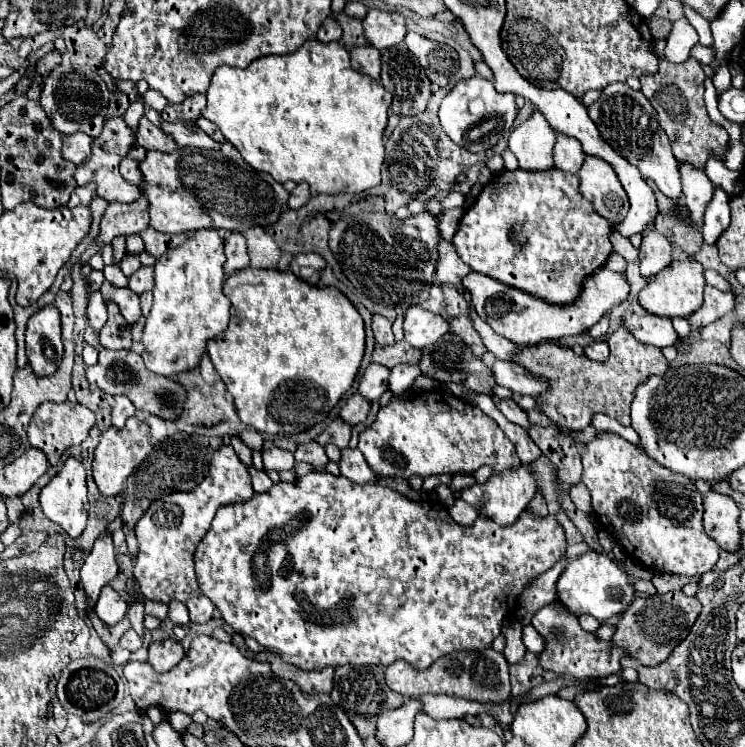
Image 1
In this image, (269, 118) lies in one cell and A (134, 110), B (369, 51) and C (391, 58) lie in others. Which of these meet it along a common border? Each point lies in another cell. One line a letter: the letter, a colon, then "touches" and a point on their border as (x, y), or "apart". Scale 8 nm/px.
A: apart
B: touches (359, 70)
C: touches (388, 92)

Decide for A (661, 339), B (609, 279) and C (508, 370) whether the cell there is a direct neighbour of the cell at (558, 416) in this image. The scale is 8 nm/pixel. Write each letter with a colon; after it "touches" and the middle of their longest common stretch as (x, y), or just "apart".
A: touches (638, 339)
B: touches (535, 344)
C: touches (532, 374)

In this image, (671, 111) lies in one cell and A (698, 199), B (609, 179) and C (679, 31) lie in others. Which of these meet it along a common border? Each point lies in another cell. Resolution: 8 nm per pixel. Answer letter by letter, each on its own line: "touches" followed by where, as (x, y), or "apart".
A: touches (693, 165)
B: apart
C: touches (675, 63)

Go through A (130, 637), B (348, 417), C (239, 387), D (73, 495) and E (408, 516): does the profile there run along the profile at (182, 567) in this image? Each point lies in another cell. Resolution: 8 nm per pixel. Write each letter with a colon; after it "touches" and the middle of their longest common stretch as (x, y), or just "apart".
A: apart
B: apart
C: apart
D: apart
E: touches (202, 539)

